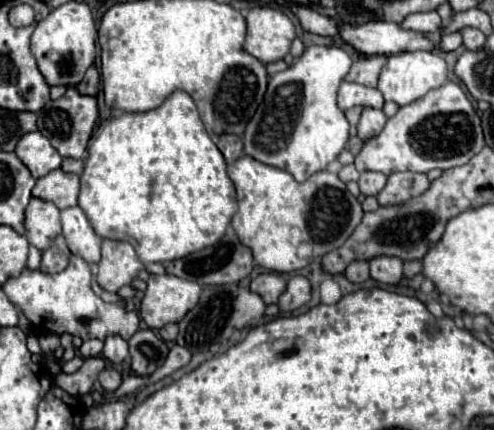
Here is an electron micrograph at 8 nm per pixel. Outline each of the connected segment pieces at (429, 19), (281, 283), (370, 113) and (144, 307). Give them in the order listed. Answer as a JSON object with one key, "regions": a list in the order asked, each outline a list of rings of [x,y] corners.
{"regions":[[[[417,12],[409,14],[401,24],[403,30],[413,30],[413,32],[437,32],[441,28],[441,18],[437,12]]],[[[259,274],[257,278],[251,280],[251,286],[249,286],[255,294],[259,294],[263,298],[263,302],[269,306],[269,304],[275,304],[279,294],[283,292],[285,288],[285,278],[279,276],[279,274]]],[[[365,108],[361,114],[361,120],[357,124],[357,136],[361,140],[369,140],[375,138],[383,132],[387,124],[387,116],[383,110],[375,110],[375,108]]],[[[151,274],[147,280],[147,290],[145,290],[139,314],[149,328],[159,330],[165,324],[183,320],[183,316],[199,302],[199,296],[201,296],[201,286],[191,280],[179,280],[177,276],[167,276],[167,274],[161,274],[161,276]]]]}

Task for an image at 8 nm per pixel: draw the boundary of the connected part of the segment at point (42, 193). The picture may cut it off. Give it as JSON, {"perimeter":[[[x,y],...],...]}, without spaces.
{"perimeter":[[[63,170],[49,172],[47,176],[39,178],[33,196],[53,202],[57,208],[69,208],[77,206],[77,196],[79,196],[79,176],[77,174],[67,174]]]}

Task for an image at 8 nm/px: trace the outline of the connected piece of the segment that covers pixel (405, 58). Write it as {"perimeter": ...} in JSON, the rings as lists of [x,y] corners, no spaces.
{"perimeter":[[[417,50],[417,52],[403,52],[403,54],[387,56],[387,62],[379,76],[377,90],[383,94],[385,100],[405,106],[405,104],[411,104],[411,102],[423,98],[429,90],[439,88],[445,82],[447,82],[447,62],[437,52]]]}

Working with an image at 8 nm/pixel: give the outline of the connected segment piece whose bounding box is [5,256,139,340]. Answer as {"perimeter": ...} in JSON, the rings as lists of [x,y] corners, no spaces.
{"perimeter":[[[71,256],[69,266],[59,274],[43,274],[39,270],[23,270],[21,276],[5,282],[7,298],[23,310],[23,314],[39,328],[79,336],[81,340],[97,338],[105,340],[111,334],[119,334],[123,340],[129,340],[139,330],[137,312],[129,312],[125,304],[103,302],[91,290],[91,270],[85,260]]]}

